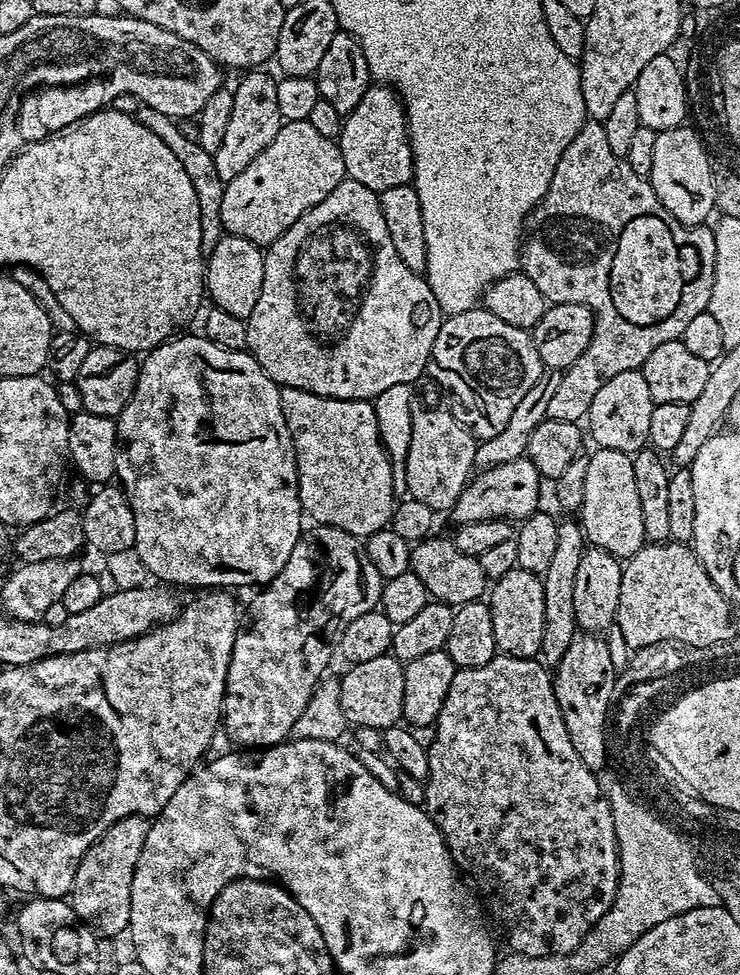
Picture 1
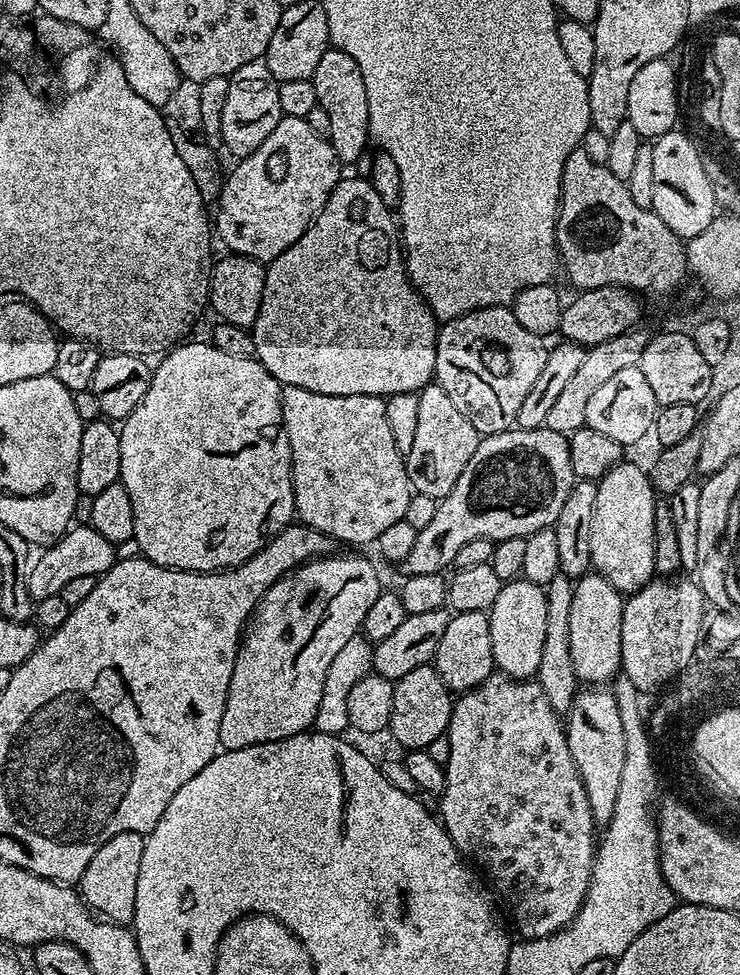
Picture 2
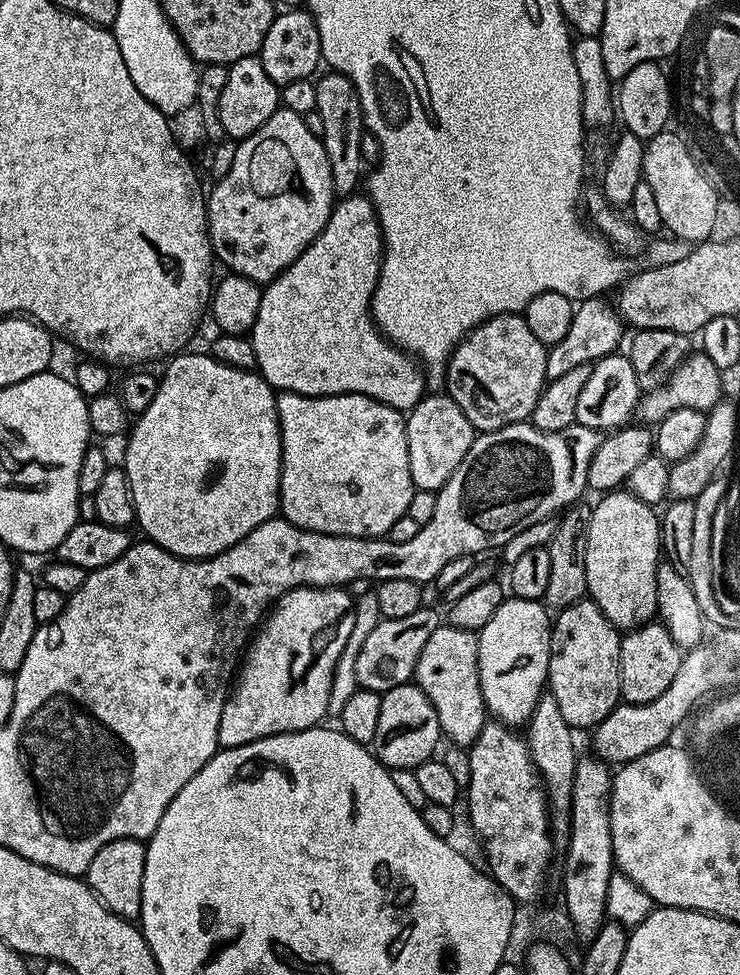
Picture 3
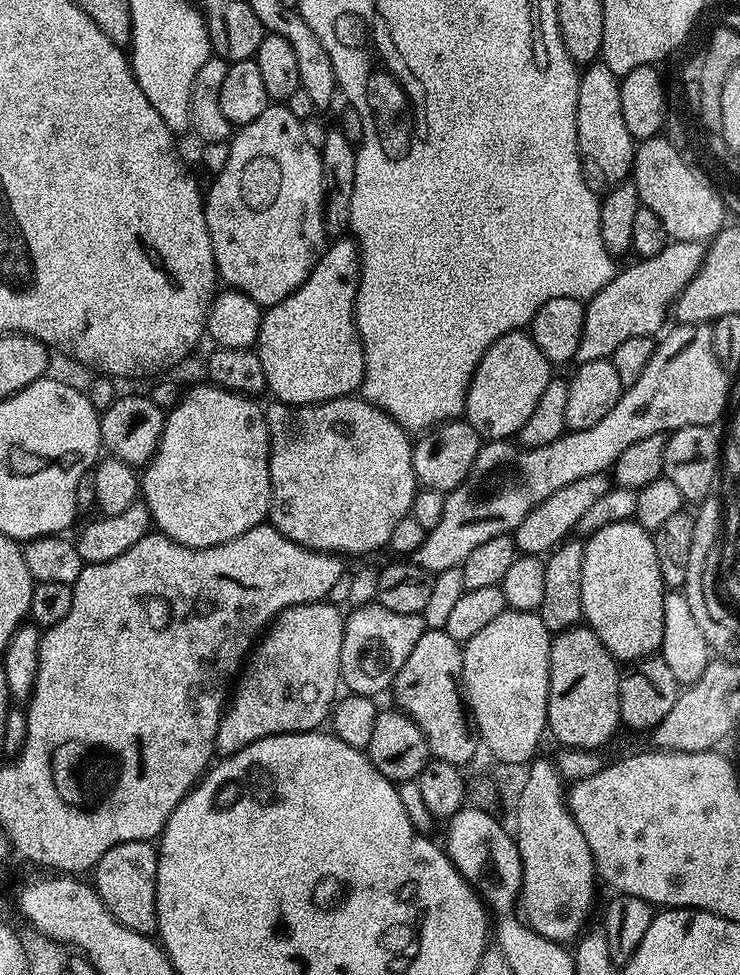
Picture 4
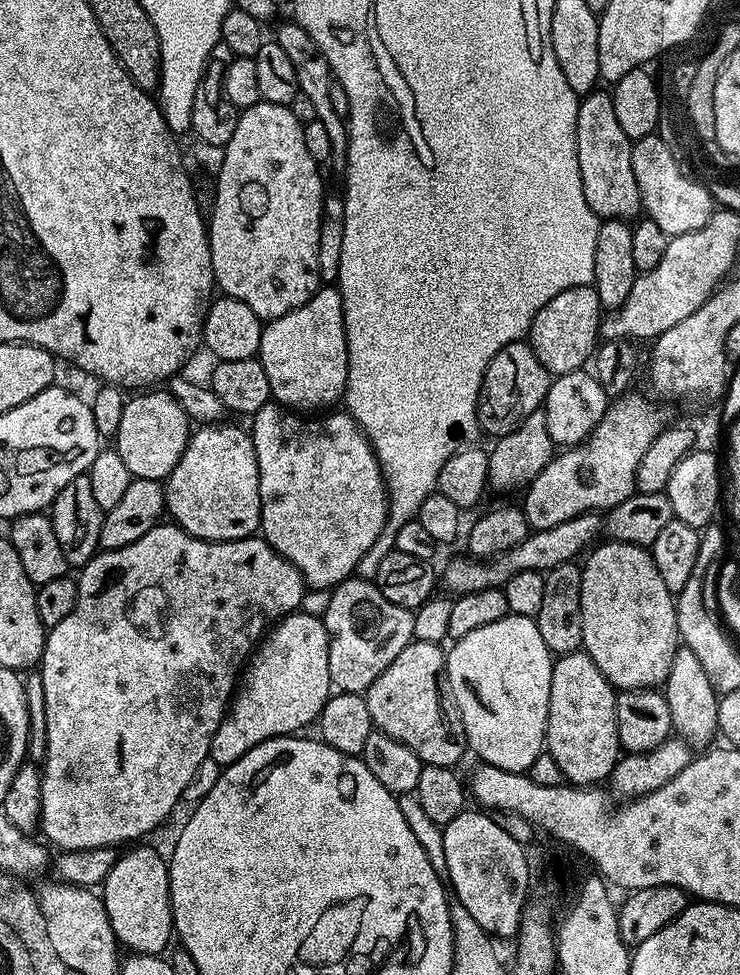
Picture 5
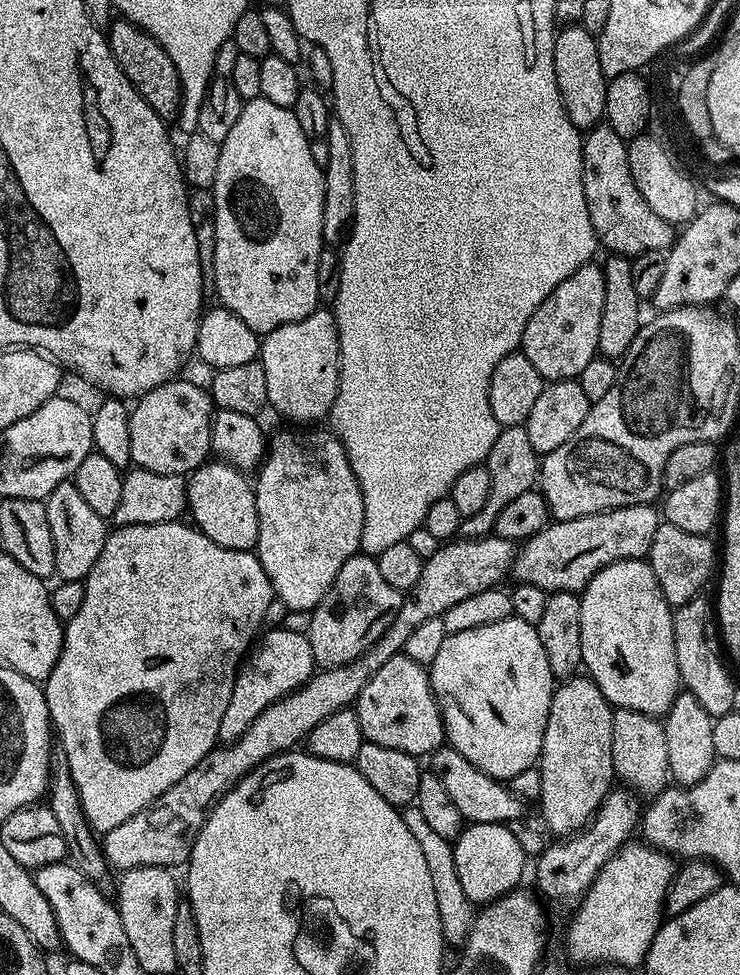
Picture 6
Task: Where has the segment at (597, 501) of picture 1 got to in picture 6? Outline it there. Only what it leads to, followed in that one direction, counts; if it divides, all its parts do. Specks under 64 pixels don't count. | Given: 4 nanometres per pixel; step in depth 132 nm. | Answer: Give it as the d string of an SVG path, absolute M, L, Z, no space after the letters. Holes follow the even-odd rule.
M647 559L616 560L610 566L598 570L598 574L594 574L594 578L590 578L590 582L584 587L583 592L579 593L579 598L580 605L582 606L583 671L596 683L598 690L602 690L602 694L607 698L608 703L612 705L613 709L638 710L638 714L646 714L647 716L655 716L657 718L667 716L674 698L682 690L678 658L674 650L674 622L672 621L674 608L673 605L666 602L666 598L662 594L662 586L658 586L658 578L654 578L654 570L648 565Z

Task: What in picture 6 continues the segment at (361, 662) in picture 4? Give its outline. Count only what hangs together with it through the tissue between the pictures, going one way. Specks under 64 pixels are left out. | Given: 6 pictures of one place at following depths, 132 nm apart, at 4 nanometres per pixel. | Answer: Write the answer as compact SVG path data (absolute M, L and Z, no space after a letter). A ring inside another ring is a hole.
M351 556L342 570L338 570L338 578L334 578L322 602L311 611L306 635L317 665L321 669L337 668L358 659L392 625L401 599L402 593L382 578L375 556Z

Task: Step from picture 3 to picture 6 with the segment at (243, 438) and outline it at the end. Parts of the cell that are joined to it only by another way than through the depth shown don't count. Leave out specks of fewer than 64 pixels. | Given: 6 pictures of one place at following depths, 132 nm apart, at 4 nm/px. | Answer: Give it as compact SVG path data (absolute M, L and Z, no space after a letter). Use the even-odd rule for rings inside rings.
M205 462L187 477L188 507L187 515L210 542L226 546L230 550L253 551L258 538L258 506L256 490L243 471L227 462L212 464Z

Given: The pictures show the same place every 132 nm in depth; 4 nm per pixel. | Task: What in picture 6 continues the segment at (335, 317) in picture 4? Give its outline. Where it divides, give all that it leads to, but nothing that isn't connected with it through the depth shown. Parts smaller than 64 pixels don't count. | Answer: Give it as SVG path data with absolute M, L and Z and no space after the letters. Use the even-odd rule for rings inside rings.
M320 306L317 307L315 312L310 313L306 318L302 318L298 322L290 322L286 326L278 326L278 330L267 333L263 337L262 343L260 345L259 362L262 367L266 370L266 394L268 395L268 402L271 411L281 412L288 420L297 420L297 425L308 426L311 420L320 420L329 415L332 411L332 403L334 398L338 394L338 386L340 385L340 339L338 338L338 326L336 325L335 315L331 311L328 312L327 307Z

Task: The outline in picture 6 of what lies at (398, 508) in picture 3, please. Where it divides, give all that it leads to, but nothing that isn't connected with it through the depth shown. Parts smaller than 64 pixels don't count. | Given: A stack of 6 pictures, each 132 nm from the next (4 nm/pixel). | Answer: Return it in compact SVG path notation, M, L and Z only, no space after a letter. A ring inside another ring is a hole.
M296 430L300 432L280 432L276 437L267 441L267 451L263 463L260 464L254 476L256 490L256 505L258 506L258 538L254 549L256 557L262 562L262 570L266 570L266 578L270 578L270 586L275 599L280 600L288 607L289 612L311 612L322 602L322 598L330 590L334 578L338 578L338 570L342 570L344 563L360 552L360 539L362 538L362 522L364 521L364 503L362 490L354 478L354 470L350 470L350 458L346 458L346 450L335 432L308 432L312 430Z

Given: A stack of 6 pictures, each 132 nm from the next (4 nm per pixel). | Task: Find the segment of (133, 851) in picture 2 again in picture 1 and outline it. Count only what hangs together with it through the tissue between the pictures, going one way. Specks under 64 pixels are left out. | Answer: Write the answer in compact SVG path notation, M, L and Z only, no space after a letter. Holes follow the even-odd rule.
M131 816L114 822L114 826L110 826L110 830L106 830L98 842L91 844L78 862L70 903L81 922L87 924L97 937L127 933L130 922L130 886L134 882L138 858L142 858L142 846L146 846L149 823L147 816Z

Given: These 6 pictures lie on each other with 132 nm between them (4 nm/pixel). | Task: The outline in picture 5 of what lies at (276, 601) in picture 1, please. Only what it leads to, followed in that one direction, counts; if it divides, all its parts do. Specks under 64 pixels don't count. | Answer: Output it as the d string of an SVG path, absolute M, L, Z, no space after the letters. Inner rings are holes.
M295 611L283 620L271 625L270 631L259 641L238 684L238 691L231 701L230 710L225 712L224 721L214 730L214 742L210 742L208 755L211 763L227 766L238 762L254 746L275 736L290 736L304 730L307 724L315 725L320 718L322 706L326 706L334 689L330 678L330 654L328 653L328 635L323 619L302 611Z

